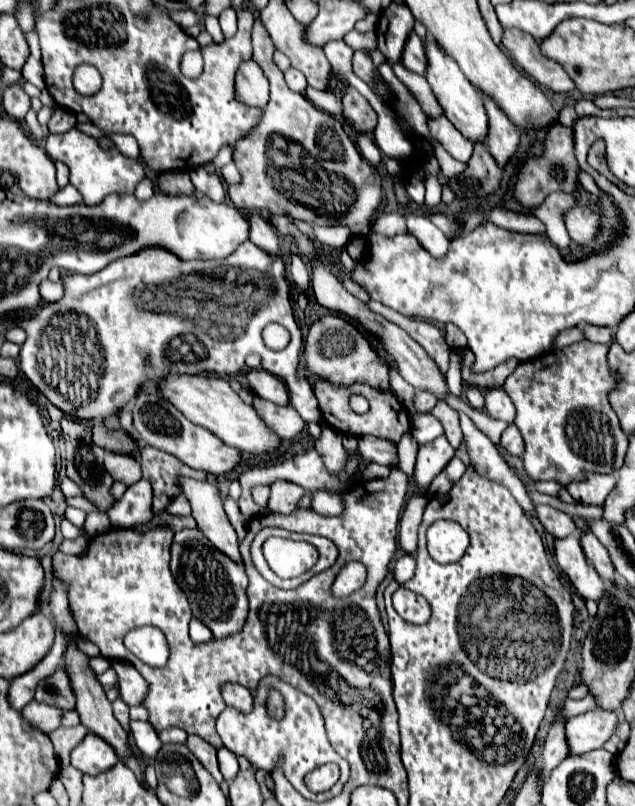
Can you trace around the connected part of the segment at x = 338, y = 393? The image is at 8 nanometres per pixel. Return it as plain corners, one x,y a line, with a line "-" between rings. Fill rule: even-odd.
316,378
314,382
314,394
318,398
318,406
322,412
322,418
328,426
332,426
334,430
342,432
342,434
352,434
352,436
362,436
362,434
372,434
376,438
384,438
392,444
398,444
402,434
406,430
410,430
410,416
406,412
406,408
402,406
402,402
392,394
392,392
384,392
384,390
376,390
368,384
348,384
348,386
338,386
332,384
330,380
324,378
-
350,394
362,394
368,398
370,402
370,410
366,414
356,414
350,404
348,398

